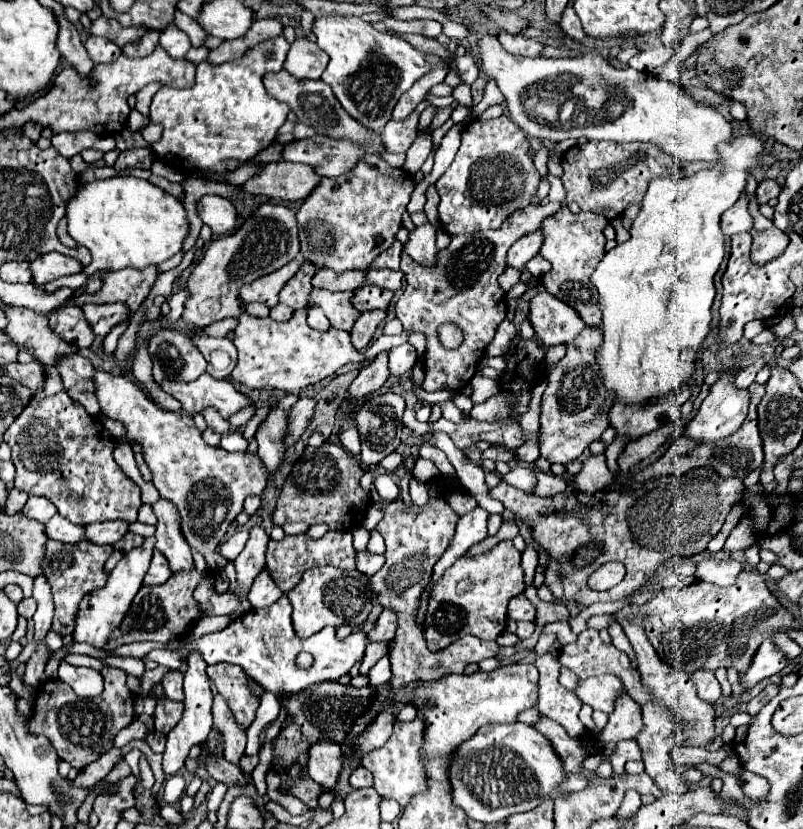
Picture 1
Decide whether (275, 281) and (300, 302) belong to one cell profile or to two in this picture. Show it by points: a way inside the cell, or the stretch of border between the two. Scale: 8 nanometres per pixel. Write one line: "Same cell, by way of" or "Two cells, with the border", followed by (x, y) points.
Two cells, with the border (278, 303), (278, 294), (281, 292), (281, 289), (283, 289), (283, 287), (297, 274), (297, 271), (299, 271), (299, 269), (301, 268), (303, 261)

